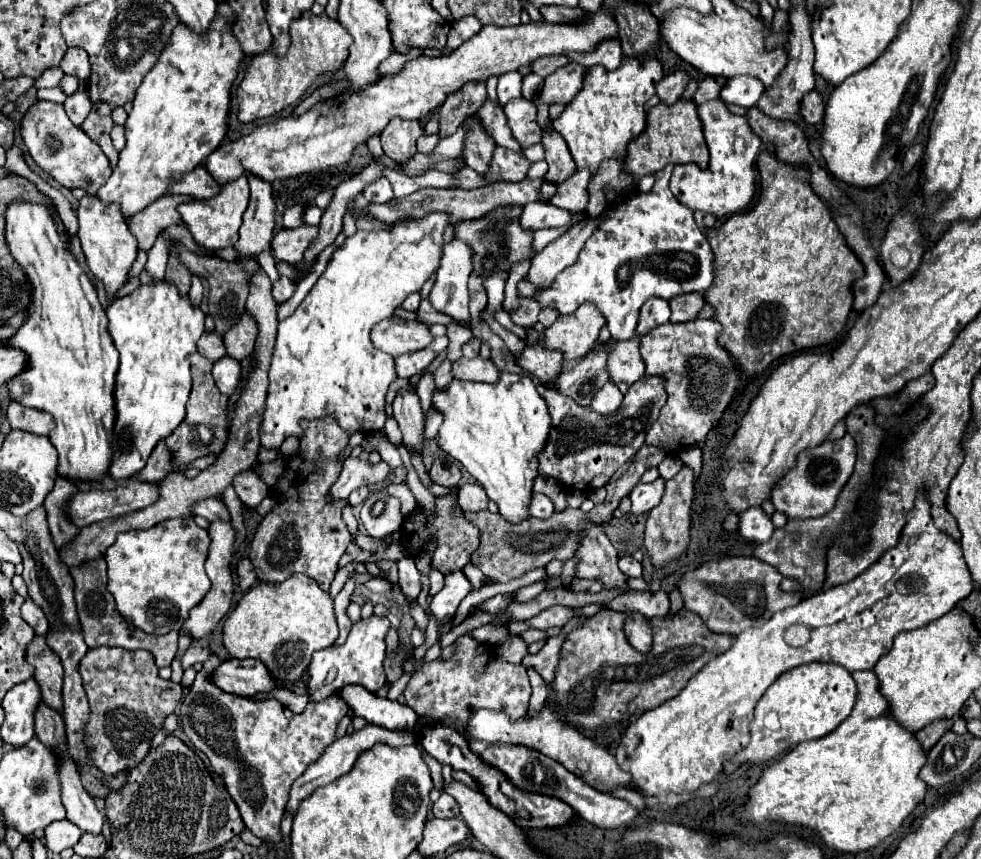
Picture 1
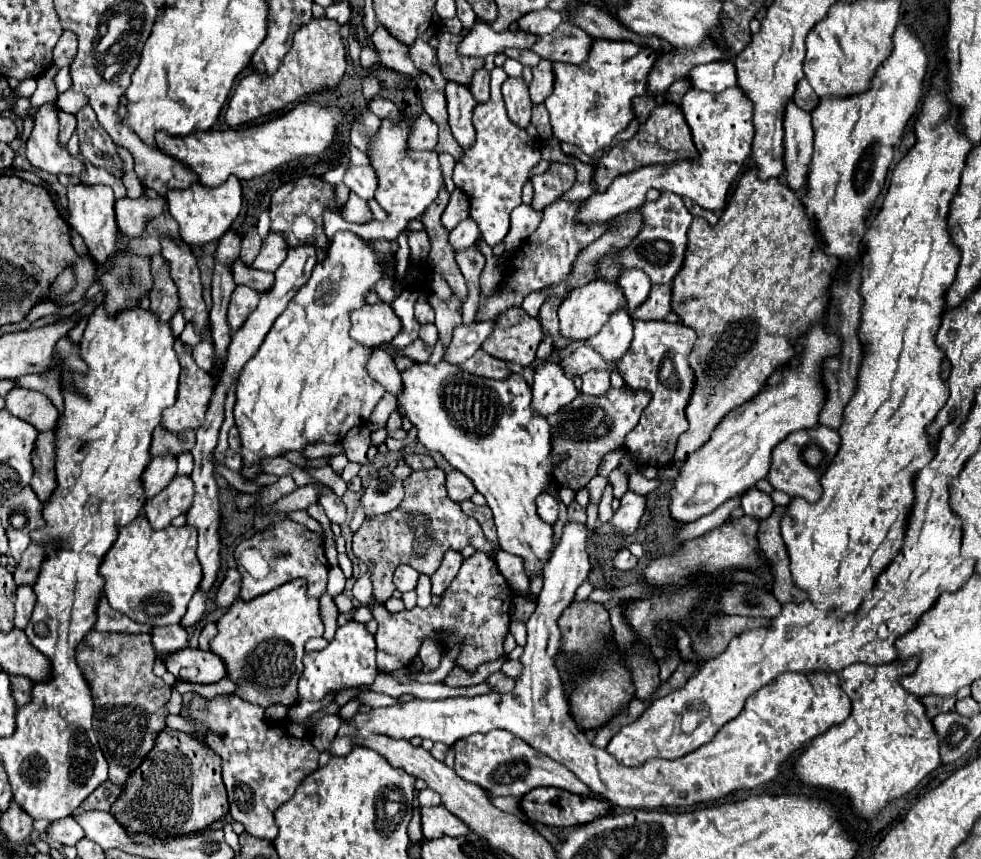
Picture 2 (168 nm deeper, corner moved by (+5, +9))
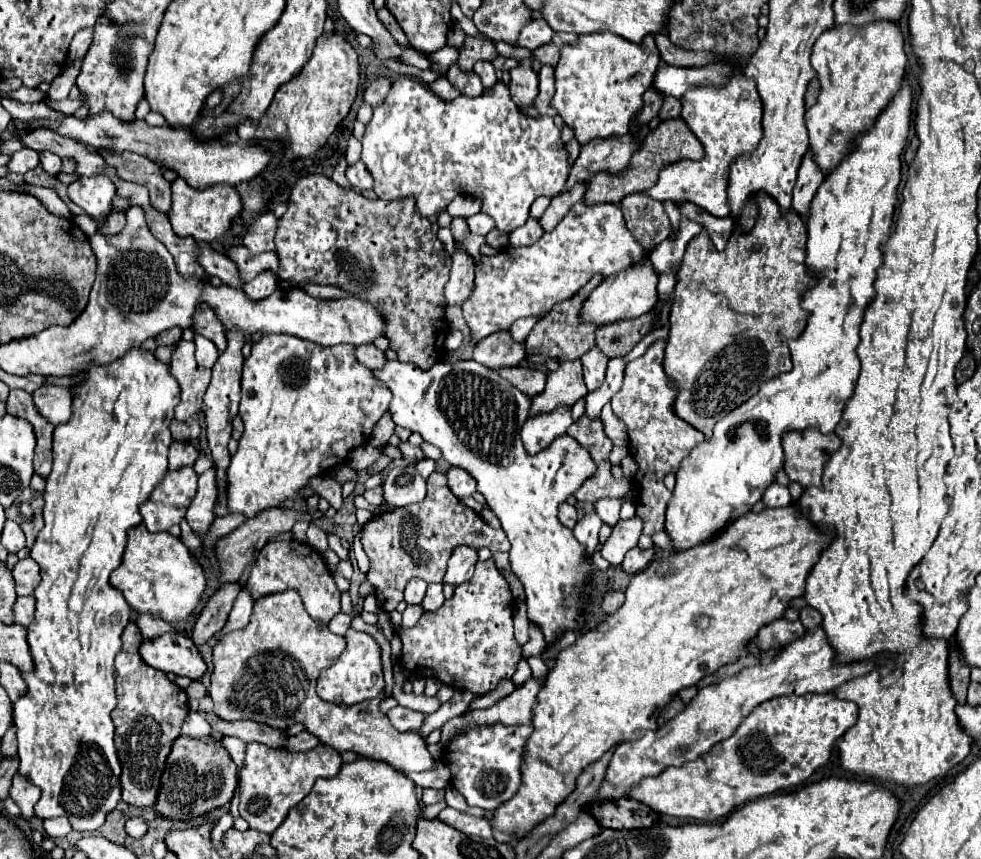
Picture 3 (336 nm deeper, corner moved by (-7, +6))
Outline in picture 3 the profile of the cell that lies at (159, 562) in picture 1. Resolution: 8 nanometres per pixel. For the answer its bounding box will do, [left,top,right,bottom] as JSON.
[109,523,207,623]

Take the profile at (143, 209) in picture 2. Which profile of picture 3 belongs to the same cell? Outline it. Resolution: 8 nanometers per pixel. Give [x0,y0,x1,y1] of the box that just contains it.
[101,211,127,235]

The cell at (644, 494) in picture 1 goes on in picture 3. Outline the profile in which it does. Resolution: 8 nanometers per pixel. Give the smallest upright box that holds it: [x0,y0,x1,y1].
[601,515,643,565]

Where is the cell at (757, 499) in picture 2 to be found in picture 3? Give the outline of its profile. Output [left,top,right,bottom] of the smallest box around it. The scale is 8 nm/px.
[763,483,791,507]

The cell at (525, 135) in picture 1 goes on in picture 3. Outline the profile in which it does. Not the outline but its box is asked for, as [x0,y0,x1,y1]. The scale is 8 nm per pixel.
[511,61,539,109]

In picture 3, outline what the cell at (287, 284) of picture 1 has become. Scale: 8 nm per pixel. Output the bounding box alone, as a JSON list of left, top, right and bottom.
[199,243,245,287]

